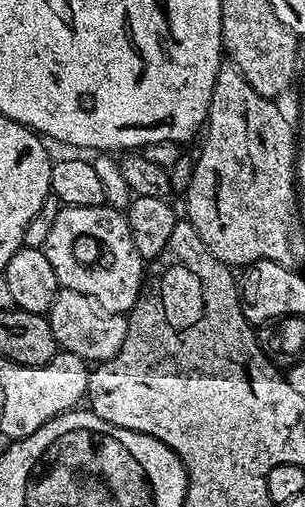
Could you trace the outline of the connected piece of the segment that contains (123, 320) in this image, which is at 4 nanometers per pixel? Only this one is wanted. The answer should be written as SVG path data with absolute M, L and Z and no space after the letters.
M60 287L51 310L46 314L53 329L56 344L62 350L86 359L88 364L98 365L112 359L121 349L127 332L127 315L105 309L93 297L85 297L68 287Z

